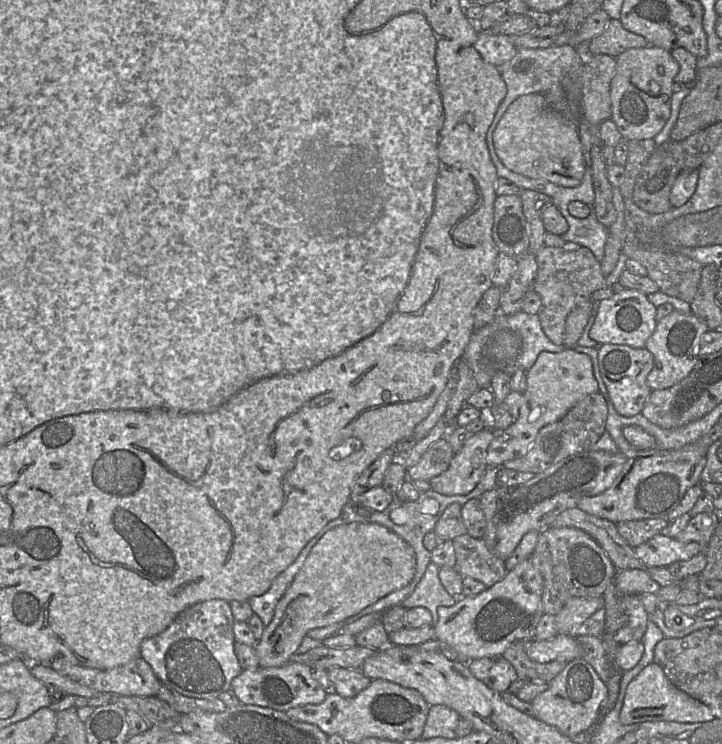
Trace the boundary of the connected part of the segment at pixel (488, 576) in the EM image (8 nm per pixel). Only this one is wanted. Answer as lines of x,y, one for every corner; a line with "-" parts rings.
464,534
453,539
455,570
461,577
471,577
491,587
507,574
505,561
494,555
485,541

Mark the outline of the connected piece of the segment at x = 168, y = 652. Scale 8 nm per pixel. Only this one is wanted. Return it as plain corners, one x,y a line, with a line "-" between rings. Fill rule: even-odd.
211,599
196,603
179,613
172,623
160,634
146,638
140,646
140,657
152,668
163,685
192,698
217,698
222,692
231,689
232,680
242,668
234,651
234,617
228,601

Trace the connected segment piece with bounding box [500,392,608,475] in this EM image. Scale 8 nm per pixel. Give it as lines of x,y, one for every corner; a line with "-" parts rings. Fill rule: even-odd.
600,392
588,395
560,420
544,426
523,457
507,461
500,467
536,475
569,456
590,451
606,431
607,414
608,406
603,395

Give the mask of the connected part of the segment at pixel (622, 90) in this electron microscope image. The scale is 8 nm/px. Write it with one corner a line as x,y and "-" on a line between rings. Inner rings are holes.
656,47
630,48
616,57
616,71
610,83
611,119
626,141
654,138
664,127
671,114
671,97
674,77
679,72
679,64
671,51
-
655,81
659,87
659,95
649,94
649,82

